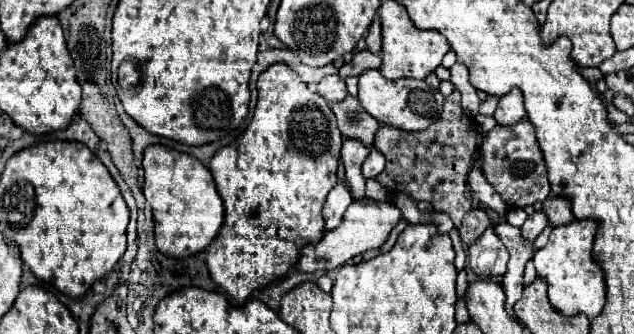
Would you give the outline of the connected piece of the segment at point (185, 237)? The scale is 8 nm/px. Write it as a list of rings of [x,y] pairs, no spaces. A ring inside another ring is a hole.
[[[149,145],[143,151],[143,195],[155,217],[155,243],[169,257],[195,255],[205,249],[223,223],[223,201],[211,171],[193,155],[165,145]]]

